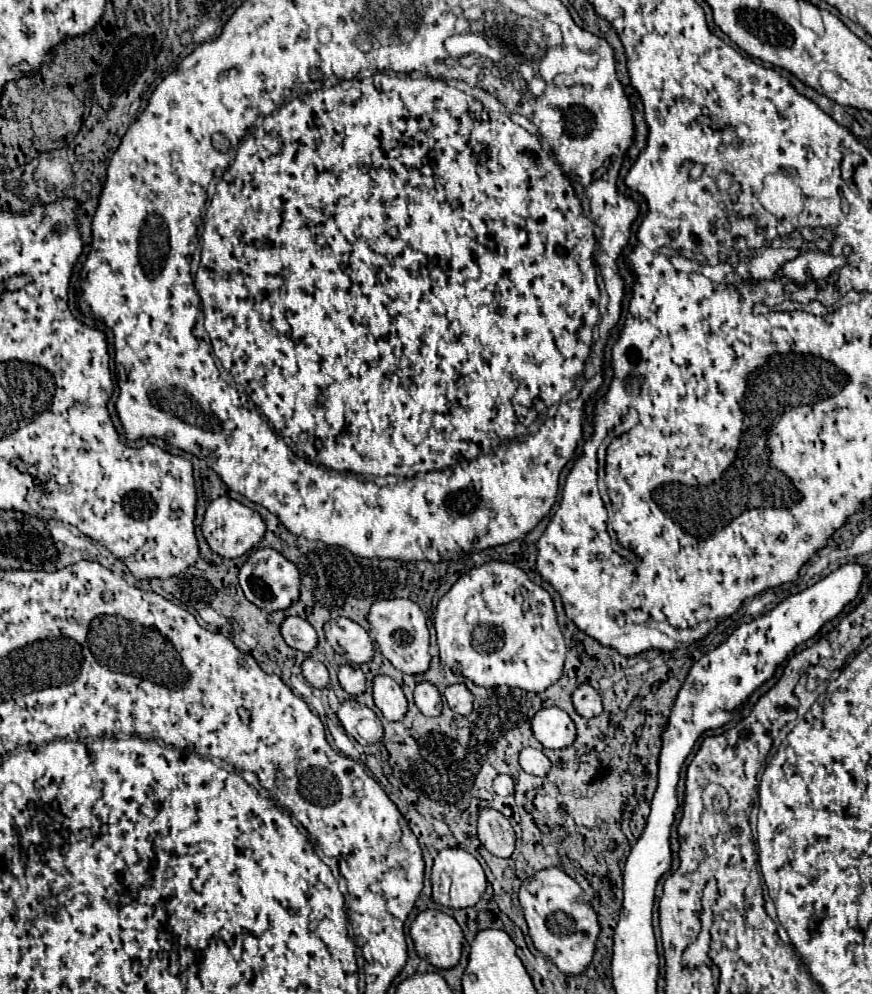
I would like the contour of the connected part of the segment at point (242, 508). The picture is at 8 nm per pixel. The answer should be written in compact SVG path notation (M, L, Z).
M230 497L214 499L206 507L206 513L204 513L204 519L202 519L202 535L208 543L208 547L224 559L242 557L244 553L248 553L264 537L264 531L266 531L266 527L262 523L262 517L254 509L234 501Z

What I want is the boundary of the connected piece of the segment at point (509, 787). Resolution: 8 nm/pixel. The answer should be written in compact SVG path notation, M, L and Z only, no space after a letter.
M498 775L494 779L494 791L498 795L512 795L514 793L514 779L510 775Z

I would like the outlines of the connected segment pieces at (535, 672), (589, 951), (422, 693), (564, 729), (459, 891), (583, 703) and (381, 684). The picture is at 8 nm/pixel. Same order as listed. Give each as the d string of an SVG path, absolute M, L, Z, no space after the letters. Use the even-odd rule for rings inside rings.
M488 561L482 567L466 571L438 601L434 627L438 633L438 649L442 663L446 663L454 673L464 675L476 685L510 685L538 693L554 685L554 681L558 681L558 677L562 675L566 643L556 621L552 597L540 585L532 583L530 577L514 563Z
M548 867L536 871L518 891L524 919L530 929L530 939L534 947L546 955L560 971L568 975L580 975L588 967L594 955L596 937L600 925L586 893L580 885L558 867Z
M428 681L416 683L414 703L416 703L416 707L418 707L424 715L428 715L428 717L438 717L438 713L442 711L440 691L436 689L436 685L432 685L432 683L428 683Z
M560 707L540 709L532 719L532 733L546 749L562 749L572 745L576 727Z
M442 849L432 865L432 899L444 907L472 907L486 889L486 875L474 855L464 849ZM442 873L450 877L450 889L442 891Z
M586 683L574 689L572 703L574 703L576 713L582 717L596 717L602 713L602 701L600 701L598 691Z
M376 675L372 681L374 703L388 721L398 721L406 715L406 697L400 685L388 675Z

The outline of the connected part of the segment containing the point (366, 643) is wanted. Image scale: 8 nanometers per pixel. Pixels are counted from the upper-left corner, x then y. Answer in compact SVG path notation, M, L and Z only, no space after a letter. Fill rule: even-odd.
M346 617L330 619L324 623L324 635L332 649L352 665L370 661L374 645L370 635L358 623Z

